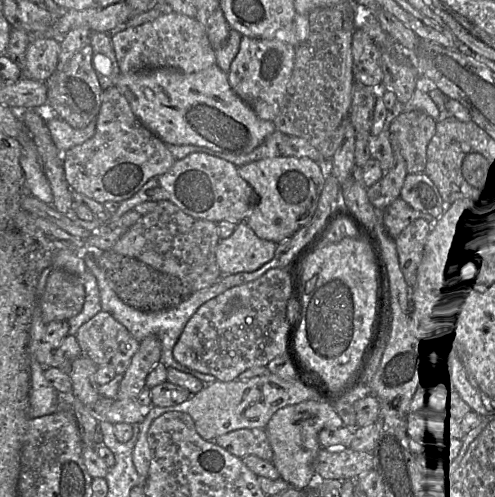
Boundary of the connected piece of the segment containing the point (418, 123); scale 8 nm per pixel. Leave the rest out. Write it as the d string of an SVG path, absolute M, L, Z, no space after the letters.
M420 110L404 112L391 122L389 131L397 141L409 174L424 172L427 165L428 145L436 134L437 124L438 120Z

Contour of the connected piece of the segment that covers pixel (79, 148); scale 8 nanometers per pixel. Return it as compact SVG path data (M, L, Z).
M116 86L102 93L93 136L63 152L71 190L102 204L131 198L148 180L166 173L175 161L166 144L135 117Z

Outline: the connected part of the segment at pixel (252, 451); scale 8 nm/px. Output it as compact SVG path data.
M262 428L234 430L219 436L213 442L239 458L255 455L270 462L273 459L272 447Z

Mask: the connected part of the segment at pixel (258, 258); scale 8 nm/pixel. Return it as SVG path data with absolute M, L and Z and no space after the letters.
M245 221L237 223L233 234L220 239L216 262L222 275L253 272L269 262L277 244L260 239Z

